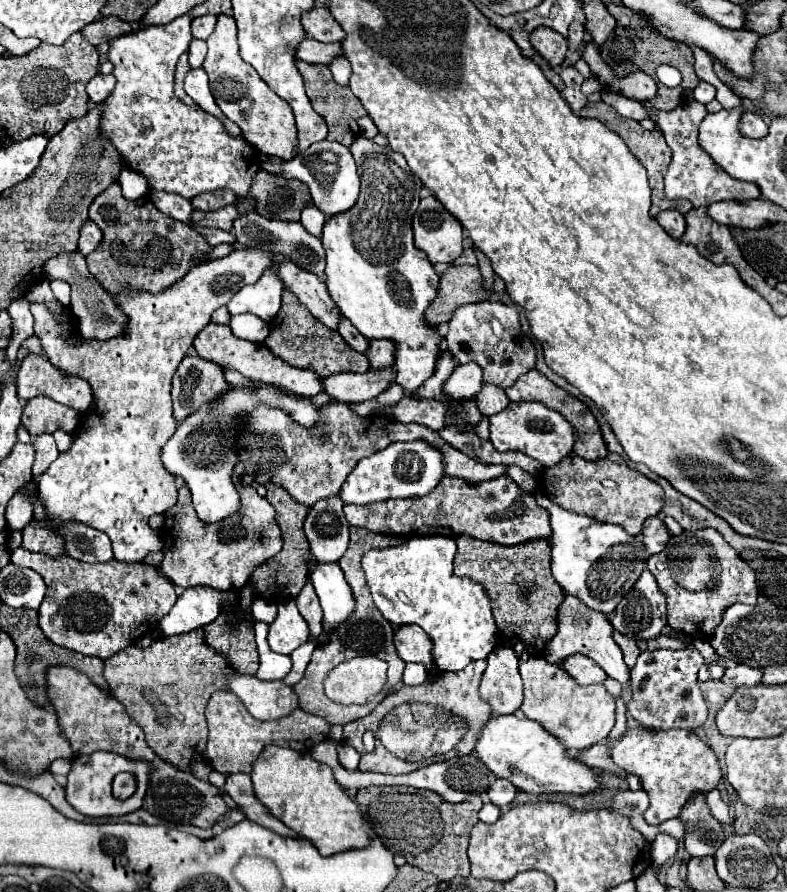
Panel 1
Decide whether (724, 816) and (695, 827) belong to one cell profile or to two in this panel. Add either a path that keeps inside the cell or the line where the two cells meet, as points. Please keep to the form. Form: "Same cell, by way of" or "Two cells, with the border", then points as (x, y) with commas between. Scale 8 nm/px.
Two cells, with the border (707, 793), (706, 798), (708, 806), (710, 807), (710, 812), (712, 813), (712, 816), (714, 816), (716, 820), (719, 820), (723, 825)

